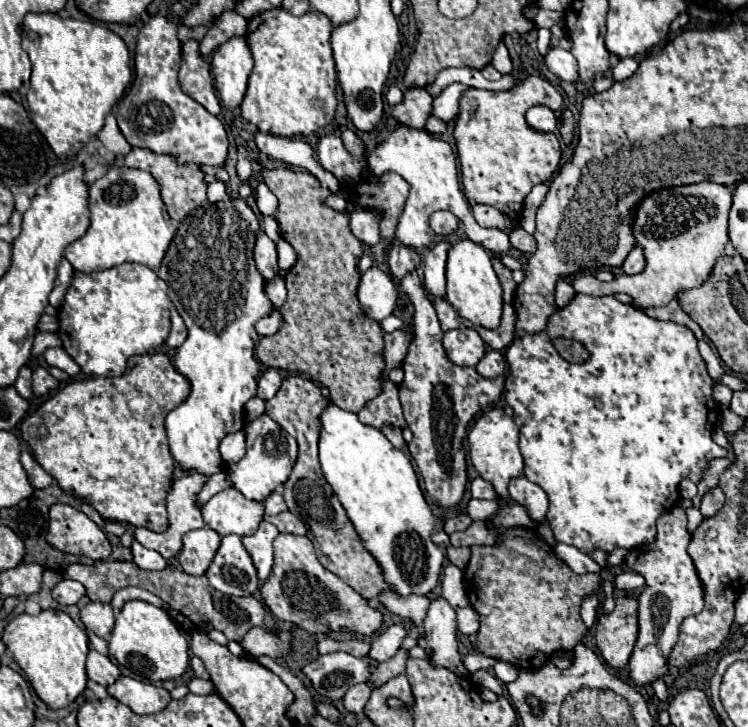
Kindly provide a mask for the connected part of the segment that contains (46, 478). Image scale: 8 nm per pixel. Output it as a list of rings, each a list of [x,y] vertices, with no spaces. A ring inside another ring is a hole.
[[[28,450],[22,452],[20,462],[22,462],[22,466],[24,466],[26,474],[28,474],[28,480],[30,480],[30,484],[32,484],[34,488],[48,488],[48,486],[50,486],[52,476],[38,466],[38,462],[34,460],[34,456],[32,456]]]

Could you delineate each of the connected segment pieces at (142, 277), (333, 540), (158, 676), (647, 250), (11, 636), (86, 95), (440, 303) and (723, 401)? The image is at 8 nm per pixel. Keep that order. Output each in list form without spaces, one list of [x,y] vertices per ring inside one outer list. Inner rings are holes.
[[[120,264],[94,274],[76,272],[66,292],[64,304],[58,310],[58,322],[60,322],[58,336],[62,338],[64,350],[76,360],[76,364],[82,368],[84,374],[108,376],[108,378],[122,376],[130,356],[148,354],[152,348],[164,344],[170,332],[170,306],[172,302],[168,298],[166,282],[160,280],[154,270],[142,264]]]
[[[300,374],[284,378],[276,396],[266,400],[266,414],[274,422],[278,422],[288,434],[292,434],[298,442],[298,458],[288,482],[284,484],[282,496],[286,500],[288,510],[308,526],[308,536],[314,542],[320,564],[330,572],[334,572],[340,580],[344,580],[366,600],[374,600],[382,592],[388,592],[392,588],[388,586],[388,582],[384,582],[380,564],[360,542],[360,536],[356,534],[342,504],[338,502],[330,484],[322,476],[318,462],[318,436],[320,436],[318,432],[320,432],[320,414],[324,408],[326,400],[322,398],[320,388],[310,378]]]
[[[142,600],[128,602],[116,614],[116,626],[110,634],[110,656],[118,660],[118,664],[132,670],[136,676],[148,682],[174,680],[182,676],[190,664],[188,640],[174,624],[174,620],[162,608],[156,608]]]
[[[698,182],[692,186],[672,186],[650,194],[636,206],[632,236],[644,250],[646,268],[636,276],[620,276],[618,292],[592,292],[590,296],[628,294],[636,308],[666,306],[678,292],[702,286],[710,276],[716,260],[724,256],[728,240],[728,212],[732,192],[716,182]]]
[[[42,610],[38,616],[20,614],[4,628],[2,642],[24,670],[38,698],[50,708],[66,708],[84,692],[88,682],[84,666],[88,634],[68,614],[60,610]]]
[[[28,14],[22,24],[22,48],[32,62],[30,92],[26,96],[30,118],[58,158],[74,156],[104,126],[112,106],[130,82],[130,54],[124,40],[104,24],[91,20],[60,18],[58,14]]]
[[[436,298],[434,300],[434,308],[436,308],[436,314],[438,314],[438,320],[440,320],[440,326],[444,332],[452,330],[452,328],[466,328],[466,326],[472,326],[472,322],[468,322],[466,318],[458,316],[456,310],[444,300],[444,298]]]
[[[714,386],[714,398],[720,406],[728,408],[730,400],[732,400],[732,390],[728,386]]]

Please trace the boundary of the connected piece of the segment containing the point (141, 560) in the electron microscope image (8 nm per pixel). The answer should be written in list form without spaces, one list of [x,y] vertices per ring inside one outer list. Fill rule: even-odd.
[[[134,540],[130,550],[132,550],[132,562],[140,570],[164,570],[166,568],[166,560],[158,552],[144,548],[140,542]]]

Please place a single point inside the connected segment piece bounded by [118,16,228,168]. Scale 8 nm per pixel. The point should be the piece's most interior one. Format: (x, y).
(160, 117)

